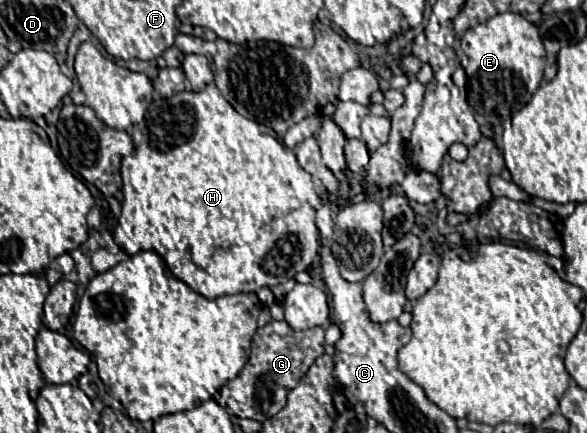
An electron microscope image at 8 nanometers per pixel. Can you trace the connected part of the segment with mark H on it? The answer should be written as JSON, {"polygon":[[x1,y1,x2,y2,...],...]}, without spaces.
{"polygon":[[214,83,198,93,182,91,172,95,170,99,156,99,150,105,144,121,132,127,132,141,134,141,134,153,122,161,124,201,122,201,122,215,113,233,115,242,128,257,140,251,156,251,166,261,168,269,174,273,176,279,184,281,190,289,198,291,200,295,208,299,216,299,216,297,232,295,232,293,258,291,260,287,272,287,272,285,284,283,292,279,298,271,306,271,310,263,316,259,320,243,318,243,318,229,314,225,314,213,316,213,316,207,318,207,316,201,320,201,320,195,314,191,312,177,302,167,298,167,296,155,284,147,284,143,276,137,276,133,270,127,264,127,236,113,234,107,222,97,222,93,218,91]]}

